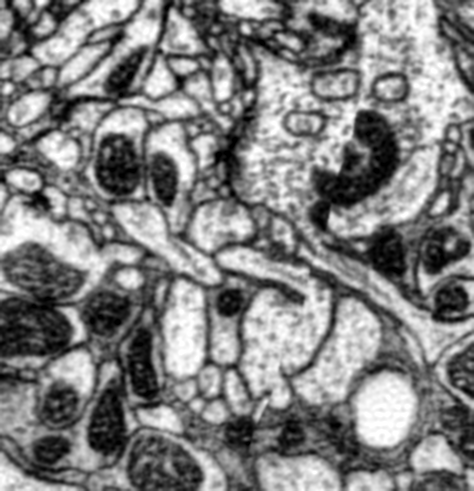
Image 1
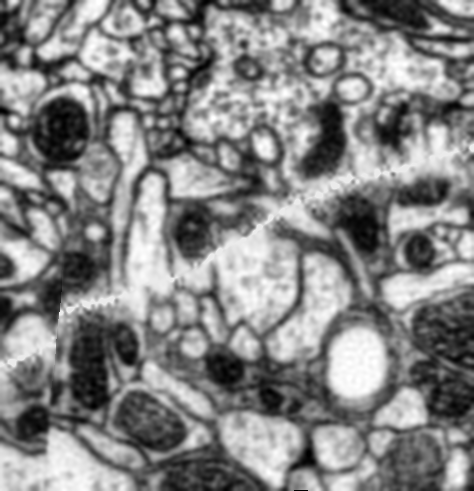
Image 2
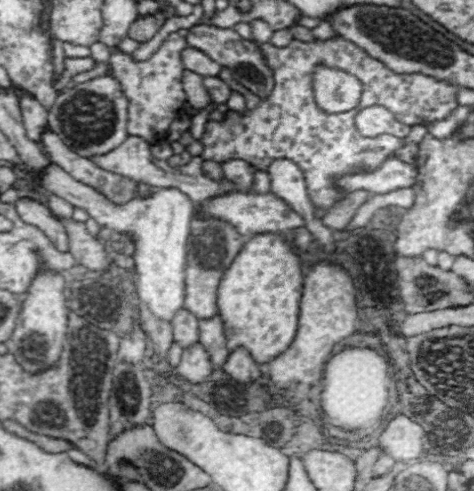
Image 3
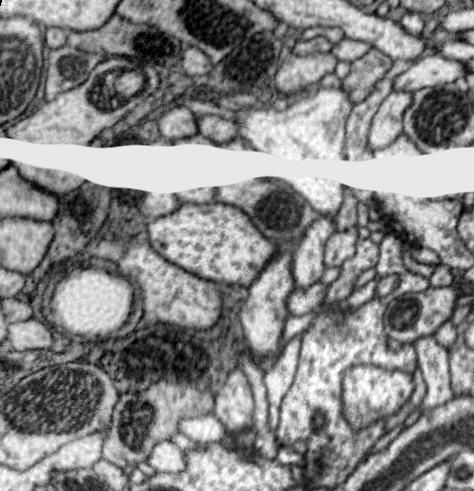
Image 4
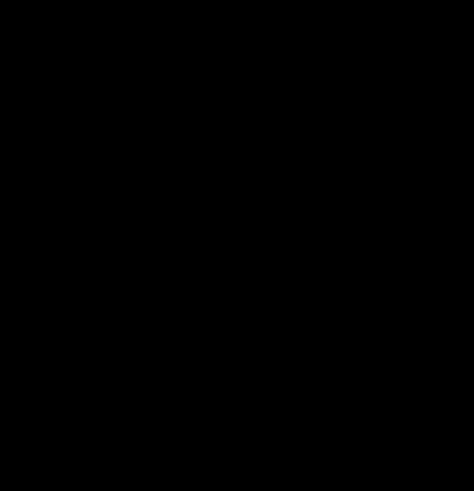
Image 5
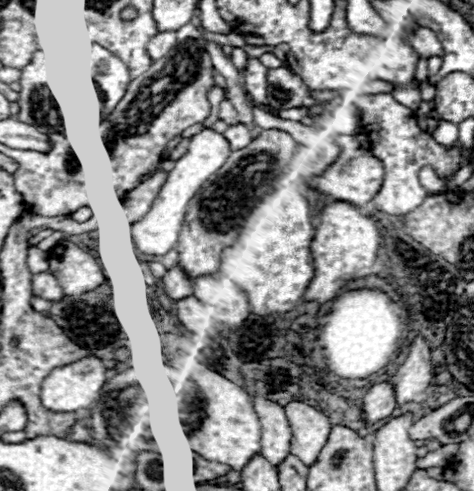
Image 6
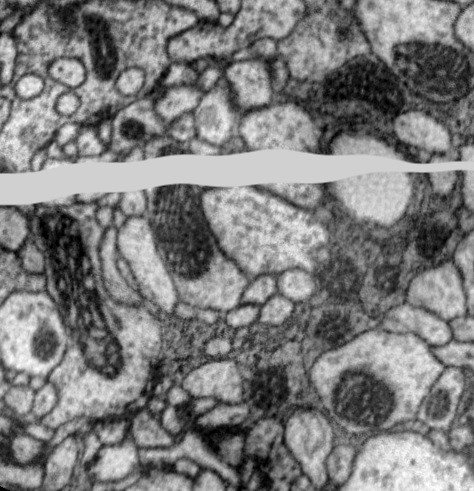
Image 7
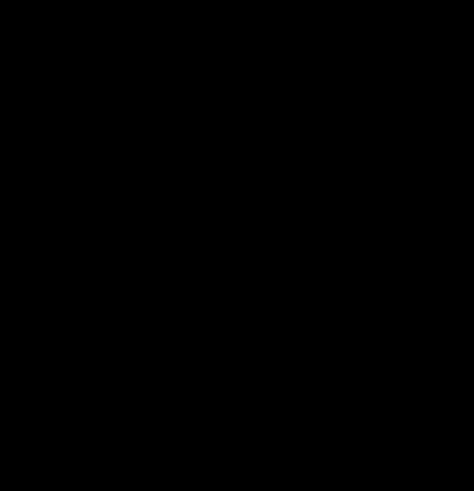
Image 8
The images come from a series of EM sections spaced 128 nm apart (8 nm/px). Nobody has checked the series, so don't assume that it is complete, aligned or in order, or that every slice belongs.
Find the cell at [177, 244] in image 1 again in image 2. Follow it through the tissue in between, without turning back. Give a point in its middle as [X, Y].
[95, 167]

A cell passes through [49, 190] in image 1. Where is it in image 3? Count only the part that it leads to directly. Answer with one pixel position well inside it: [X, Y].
[36, 214]

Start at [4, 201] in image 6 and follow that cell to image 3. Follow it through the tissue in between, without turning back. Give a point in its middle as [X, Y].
[3, 178]

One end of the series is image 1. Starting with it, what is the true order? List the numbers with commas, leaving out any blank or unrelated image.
1, 2, 3, 4, 6, 7

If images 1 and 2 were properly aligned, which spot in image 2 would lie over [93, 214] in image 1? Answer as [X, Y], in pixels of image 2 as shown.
[40, 197]

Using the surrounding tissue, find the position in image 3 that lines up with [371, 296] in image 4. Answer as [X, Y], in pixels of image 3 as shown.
[252, 114]

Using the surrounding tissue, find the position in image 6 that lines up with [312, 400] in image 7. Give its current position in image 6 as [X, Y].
[104, 373]

